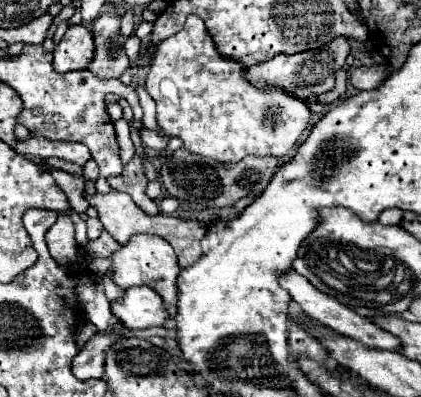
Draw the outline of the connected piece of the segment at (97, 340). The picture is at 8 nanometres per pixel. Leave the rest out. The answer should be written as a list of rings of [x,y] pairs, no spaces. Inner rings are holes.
[[[115,320],[115,324],[111,324],[109,332],[105,334],[95,334],[87,346],[75,356],[73,360],[73,374],[81,380],[89,380],[89,378],[103,378],[103,364],[105,364],[105,354],[107,350],[121,338],[119,332],[123,330],[123,324],[119,320]]]

